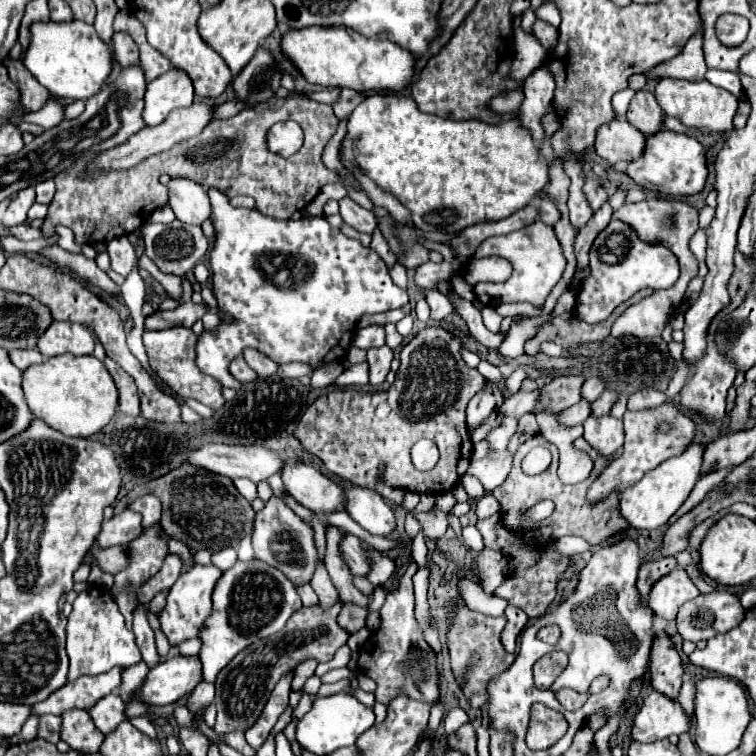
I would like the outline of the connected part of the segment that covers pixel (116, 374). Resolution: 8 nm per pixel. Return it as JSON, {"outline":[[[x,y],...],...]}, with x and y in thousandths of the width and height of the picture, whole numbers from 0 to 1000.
{"outline":[[[148,475],[138,478],[146,496],[151,499],[151,507],[156,512],[159,520],[159,544],[169,552],[185,552],[185,528],[183,528],[183,517],[177,509],[177,501]]]}

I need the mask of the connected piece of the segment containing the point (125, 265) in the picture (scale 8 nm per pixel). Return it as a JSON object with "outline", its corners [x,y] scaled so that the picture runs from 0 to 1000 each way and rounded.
{"outline":[[[153,313],[142,321],[142,335],[148,343],[148,356],[164,366],[169,366],[180,353],[180,332],[167,313]]]}

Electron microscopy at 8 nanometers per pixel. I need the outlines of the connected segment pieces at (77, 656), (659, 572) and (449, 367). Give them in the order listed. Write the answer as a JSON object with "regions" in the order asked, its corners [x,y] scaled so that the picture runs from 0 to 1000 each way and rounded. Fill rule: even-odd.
{"regions":[[[[116,776],[108,782],[101,795],[98,806],[90,813],[90,851],[87,861],[93,869],[93,890],[90,898],[98,901],[108,893],[130,893],[146,888],[148,882],[172,882],[180,880],[185,869],[185,858],[180,856],[177,837],[167,832],[164,816],[156,808],[156,800],[143,779]]],[[[881,737],[881,739],[873,739],[873,742],[865,742],[865,745],[848,749],[841,771],[841,779],[844,779],[844,784],[847,784],[847,792],[854,795],[862,774],[865,774],[870,766],[876,766],[881,758],[886,758],[889,753],[894,753],[894,750],[897,750],[894,737]]],[[[582,430],[561,433],[545,446],[529,464],[529,488],[524,493],[524,507],[508,520],[474,520],[474,517],[439,517],[434,522],[421,525],[402,546],[397,562],[389,575],[399,583],[399,589],[423,604],[434,623],[444,626],[452,634],[466,636],[468,642],[495,647],[497,626],[508,615],[508,642],[526,644],[537,649],[593,649],[603,642],[603,636],[616,626],[619,610],[619,573],[616,573],[616,536],[627,520],[640,509],[640,499],[632,488],[622,488],[608,470],[611,451],[606,443],[595,440]],[[553,581],[569,581],[579,589],[582,607],[569,623],[550,623],[542,610],[542,594]]]]}

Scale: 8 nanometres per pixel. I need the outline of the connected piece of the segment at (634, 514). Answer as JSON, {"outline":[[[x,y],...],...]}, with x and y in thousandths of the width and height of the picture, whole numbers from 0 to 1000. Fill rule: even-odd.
{"outline":[[[915,583],[897,604],[886,604],[876,610],[870,618],[860,620],[839,644],[828,647],[820,657],[820,676],[823,684],[839,697],[839,700],[868,700],[878,694],[897,671],[910,660],[913,649],[918,647],[921,636],[926,634],[929,620],[929,602],[934,589]]]}

